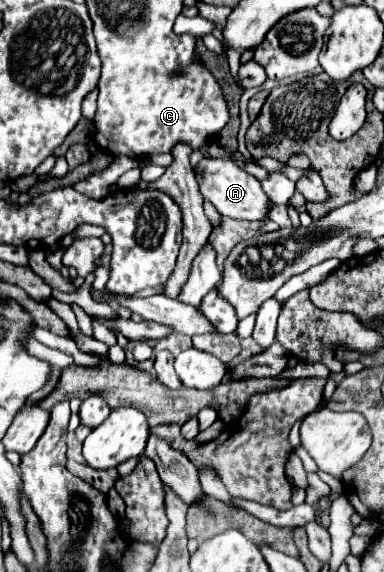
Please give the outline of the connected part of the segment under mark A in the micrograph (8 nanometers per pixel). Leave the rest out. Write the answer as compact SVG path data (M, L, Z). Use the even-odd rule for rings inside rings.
M203 158L197 166L197 182L203 198L209 200L223 216L237 220L265 220L269 216L269 196L263 194L261 182L231 160Z

